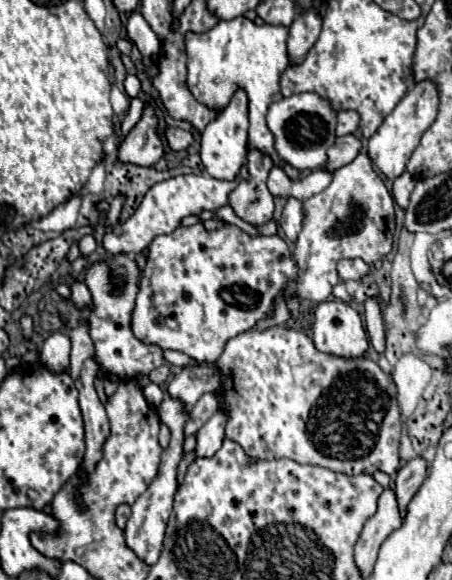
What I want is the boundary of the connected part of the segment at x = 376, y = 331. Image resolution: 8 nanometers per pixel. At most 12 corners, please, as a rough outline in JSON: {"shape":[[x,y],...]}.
{"shape":[[375,297],[365,301],[365,323],[373,347],[386,347],[383,317]]}

